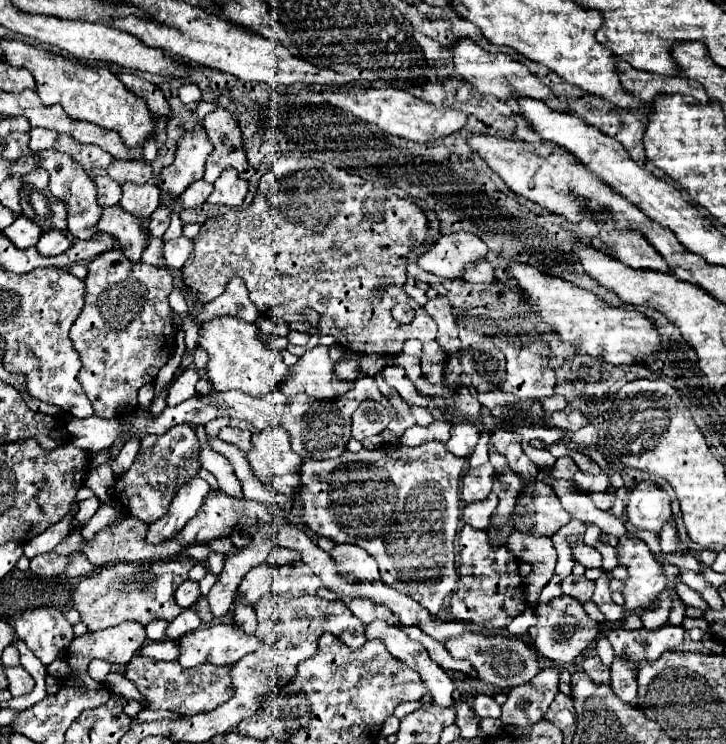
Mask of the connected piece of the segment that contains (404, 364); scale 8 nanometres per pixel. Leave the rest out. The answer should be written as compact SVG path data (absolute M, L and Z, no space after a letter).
M399 353L395 355L394 360L397 365L405 370L407 377L413 383L422 375L420 359L404 353Z

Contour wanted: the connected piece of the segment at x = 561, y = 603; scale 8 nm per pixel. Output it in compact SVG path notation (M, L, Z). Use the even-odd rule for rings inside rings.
M571 596L553 598L547 604L537 604L533 610L535 610L535 616L539 618L539 622L535 626L531 626L531 630L529 630L531 646L537 650L537 654L541 654L543 658L547 658L551 662L557 662L557 664L573 662L599 636L599 624L595 620L591 620L587 616L587 612L583 610L583 606Z

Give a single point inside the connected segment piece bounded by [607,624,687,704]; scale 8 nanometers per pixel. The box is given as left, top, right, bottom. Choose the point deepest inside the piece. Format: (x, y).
(630, 648)

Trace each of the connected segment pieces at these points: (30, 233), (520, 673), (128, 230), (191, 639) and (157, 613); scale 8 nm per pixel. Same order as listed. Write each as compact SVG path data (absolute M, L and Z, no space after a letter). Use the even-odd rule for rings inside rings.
M19 216L11 226L7 226L7 228L3 230L3 236L5 236L11 244L15 244L17 248L21 248L21 250L35 246L35 244L39 242L41 234L43 234L41 226L35 224L35 222L31 222L31 220L25 218L25 216Z
M467 632L467 634L461 634L459 638L451 638L451 642L445 642L445 648L453 658L469 660L479 672L479 678L497 688L509 690L521 682L531 680L539 672L539 660L535 656L535 650L527 646L521 638L503 638L503 636L485 638L485 636Z
M121 206L103 208L103 218L97 226L101 232L111 234L123 246L123 254L131 262L139 262L143 250L149 244L147 232L143 230L143 220L125 212Z
M227 624L211 628L197 628L179 640L179 664L193 668L199 664L225 666L243 658L247 652L259 648L259 640L253 634L245 634Z
M157 560L157 562L117 562L107 564L99 572L85 576L73 592L73 608L81 614L81 622L91 630L105 630L109 626L135 620L143 626L161 618L175 620L185 608L177 606L173 594L181 582L187 580L187 572L195 562Z

